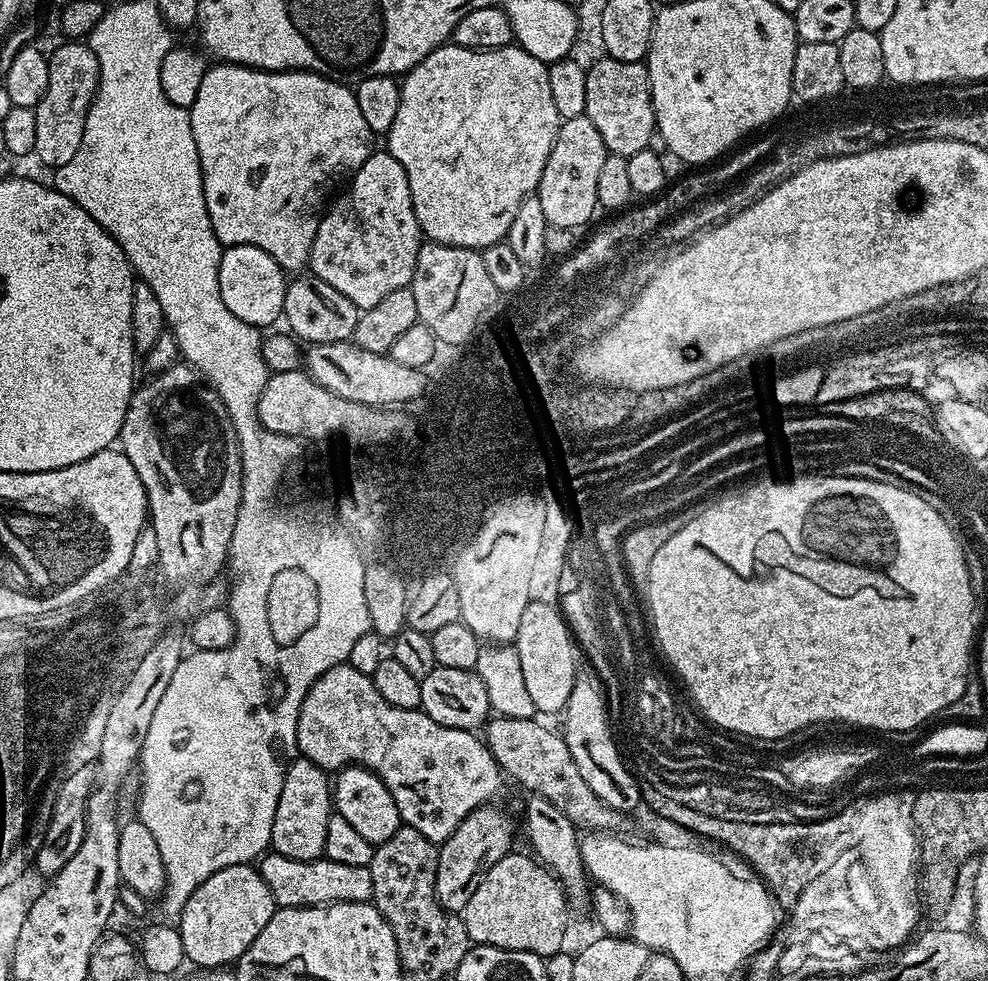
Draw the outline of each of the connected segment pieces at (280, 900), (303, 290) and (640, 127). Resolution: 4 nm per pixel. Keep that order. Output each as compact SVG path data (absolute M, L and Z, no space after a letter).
M269 851L259 861L258 871L266 886L270 886L270 894L281 908L318 908L325 904L342 902L367 904L371 901L374 890L368 866L346 866L343 862L334 862L327 858L295 860Z
M300 274L296 280L287 285L284 290L284 315L283 323L287 331L295 336L297 341L305 345L321 344L322 342L342 342L351 340L354 326L358 326L361 309L346 298L346 294L334 290L334 286L322 282L322 278L311 274Z
M605 58L586 71L586 106L584 115L594 122L598 134L602 134L602 142L609 152L619 156L630 157L638 154L638 150L648 147L652 132L656 131L656 115L652 105L652 87L648 77L648 66L644 62L618 62Z

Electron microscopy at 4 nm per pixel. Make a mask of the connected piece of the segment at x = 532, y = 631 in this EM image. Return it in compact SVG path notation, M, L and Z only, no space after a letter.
M539 598L529 600L522 614L522 622L518 626L514 647L518 662L522 662L522 679L526 682L526 690L530 693L537 713L563 713L570 698L570 690L574 690L578 649L559 607L555 603L547 604Z

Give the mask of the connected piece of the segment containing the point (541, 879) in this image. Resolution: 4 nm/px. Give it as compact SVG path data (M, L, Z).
M519 850L509 852L502 862L490 866L482 882L478 882L478 890L470 894L462 919L473 945L529 952L541 958L558 954L565 947L570 905L564 887L539 860L528 856Z

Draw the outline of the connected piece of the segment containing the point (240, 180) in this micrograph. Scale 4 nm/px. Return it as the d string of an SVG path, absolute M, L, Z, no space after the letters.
M216 62L205 71L202 82L198 86L198 94L194 98L190 109L190 126L194 130L194 142L198 146L198 162L204 175L204 197L206 198L206 210L210 214L212 229L221 245L249 244L258 246L278 262L285 273L300 274L308 268L310 250L314 246L314 238L318 234L320 217L326 211L332 192L332 180L350 178L370 158L374 151L374 134L370 126L366 126L366 118L356 101L355 91L347 88L347 83L336 78L319 76L316 71L306 72L265 72L262 68L247 68L244 64L230 64Z

